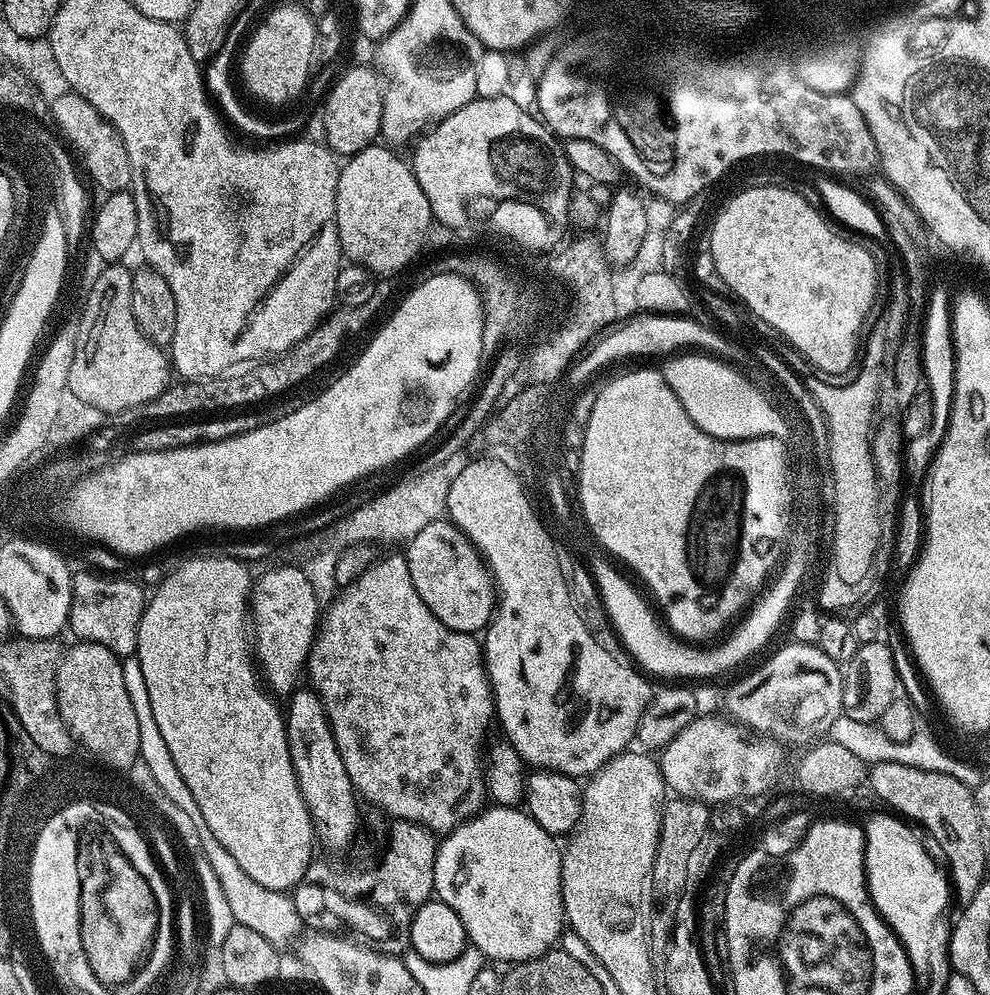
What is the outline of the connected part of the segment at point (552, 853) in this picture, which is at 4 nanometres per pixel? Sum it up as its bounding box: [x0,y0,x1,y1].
[434,806,566,961]

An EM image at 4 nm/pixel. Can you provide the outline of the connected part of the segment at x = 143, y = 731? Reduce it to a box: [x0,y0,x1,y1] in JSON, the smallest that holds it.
[123,658,302,950]

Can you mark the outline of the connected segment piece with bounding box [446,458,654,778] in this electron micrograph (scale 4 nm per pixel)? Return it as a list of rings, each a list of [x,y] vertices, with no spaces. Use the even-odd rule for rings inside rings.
[[[492,458],[492,460],[469,459],[465,463],[464,469],[458,474],[458,478],[454,478],[454,482],[450,486],[446,516],[456,527],[461,528],[468,535],[469,540],[475,544],[477,552],[483,555],[498,589],[496,611],[491,624],[483,633],[482,647],[484,649],[484,667],[488,669],[488,679],[494,697],[494,716],[498,724],[504,727],[505,734],[508,735],[505,736],[507,743],[512,745],[513,750],[521,756],[525,765],[531,766],[533,769],[560,772],[564,776],[573,778],[588,778],[599,772],[601,766],[610,763],[615,756],[619,756],[635,741],[638,718],[642,718],[642,710],[646,710],[646,702],[652,697],[654,688],[653,685],[650,686],[643,680],[645,677],[635,667],[628,668],[629,665],[625,662],[608,660],[608,656],[604,656],[604,652],[600,652],[600,648],[596,648],[596,644],[592,644],[592,640],[588,640],[584,628],[580,628],[580,622],[573,618],[572,608],[564,608],[564,604],[568,604],[568,596],[564,596],[564,588],[560,588],[560,580],[540,580],[540,576],[560,576],[560,572],[556,572],[556,560],[552,560],[552,548],[548,548],[548,540],[544,540],[544,532],[540,532],[536,520],[532,520],[532,512],[528,508],[528,504],[524,504],[525,497],[521,494],[520,488],[516,488],[519,480],[520,477],[508,470],[499,458]]]

